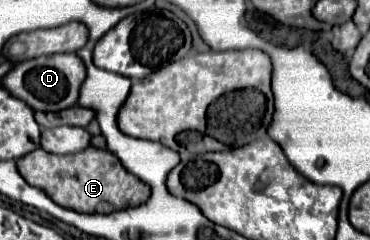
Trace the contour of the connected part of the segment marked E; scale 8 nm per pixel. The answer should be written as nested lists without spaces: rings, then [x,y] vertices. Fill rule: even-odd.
[[[95,146],[67,156],[57,156],[37,148],[31,154],[19,158],[17,168],[31,186],[41,188],[51,200],[77,212],[109,214],[129,206],[141,206],[151,196],[151,188],[127,172],[113,152]]]

